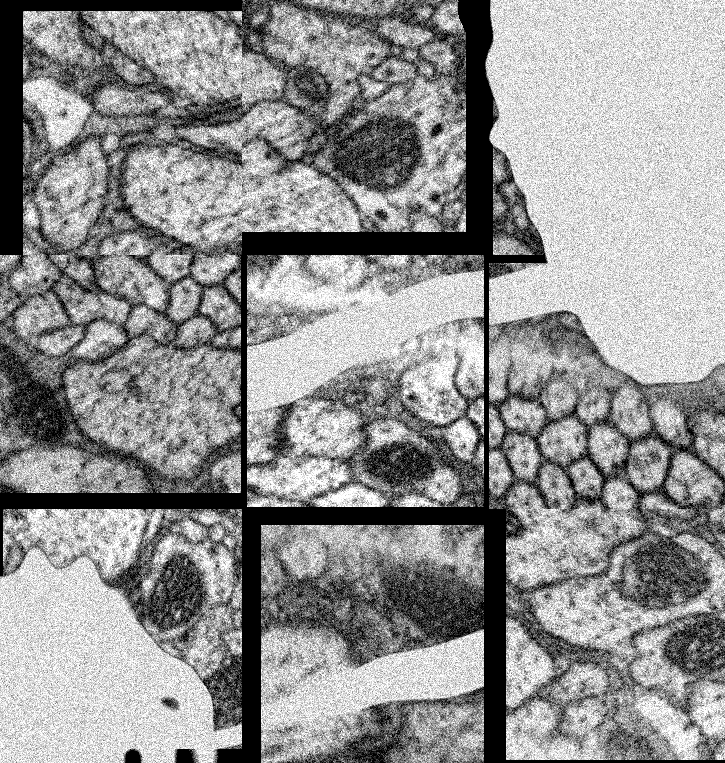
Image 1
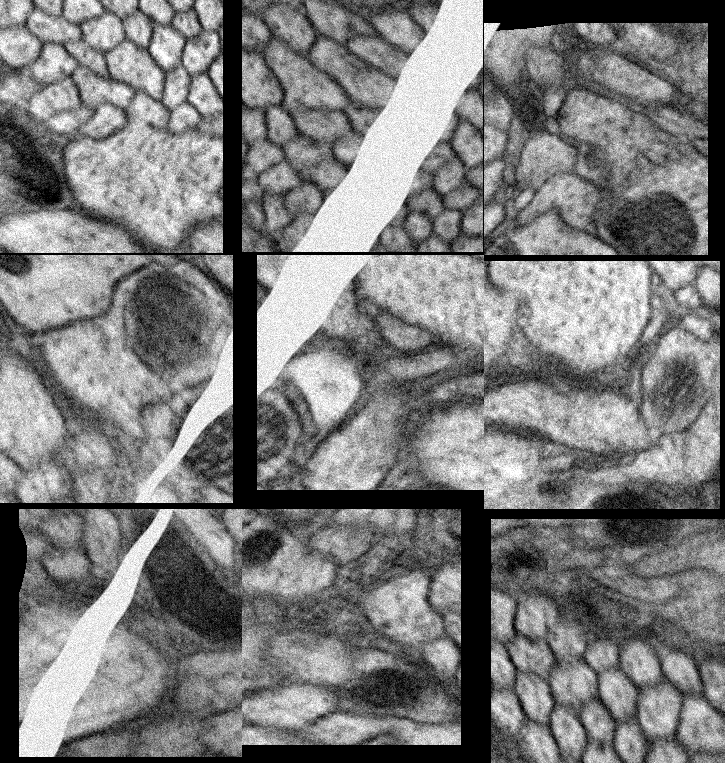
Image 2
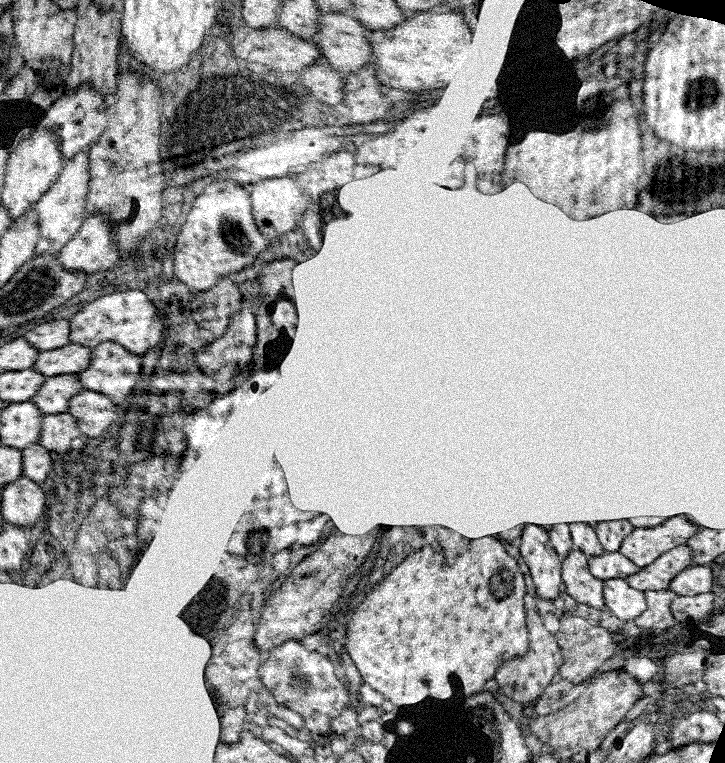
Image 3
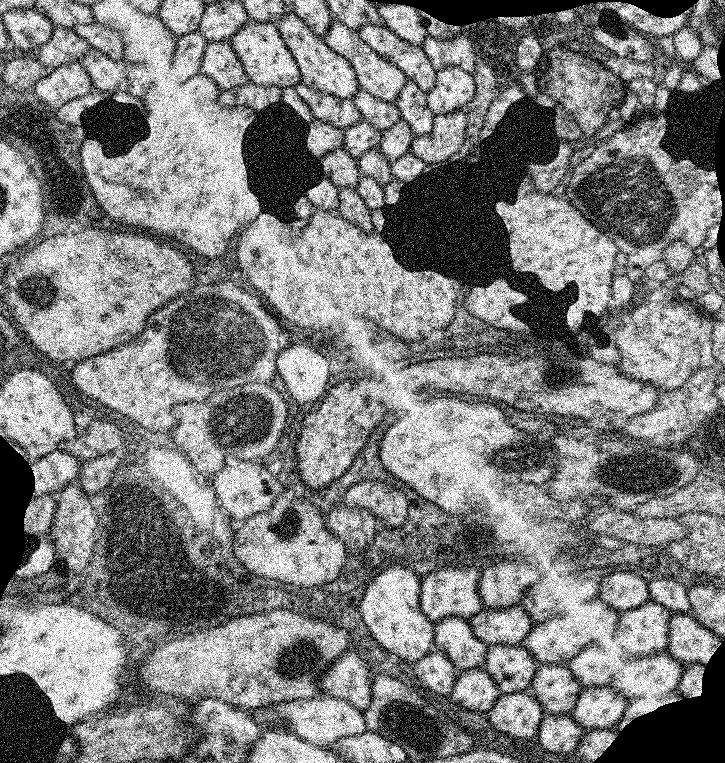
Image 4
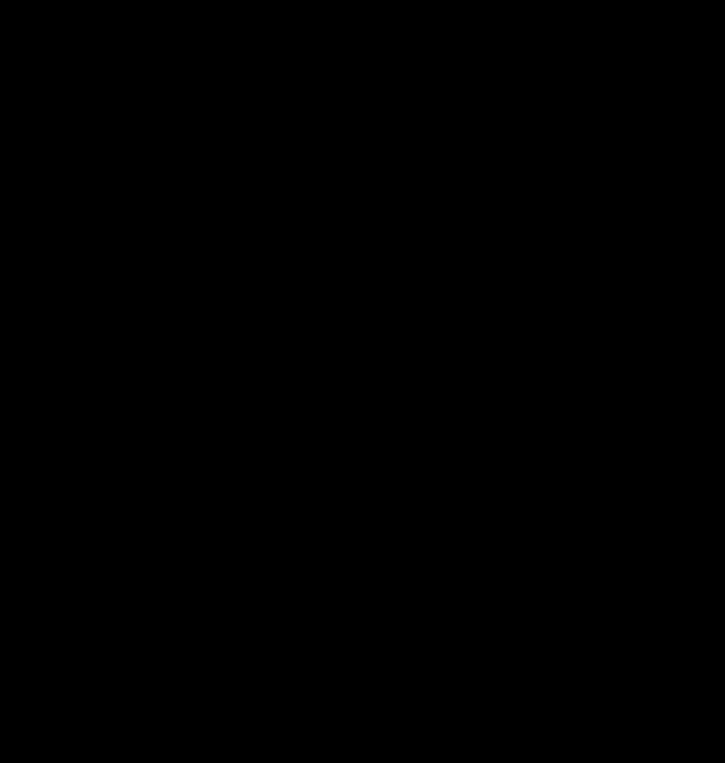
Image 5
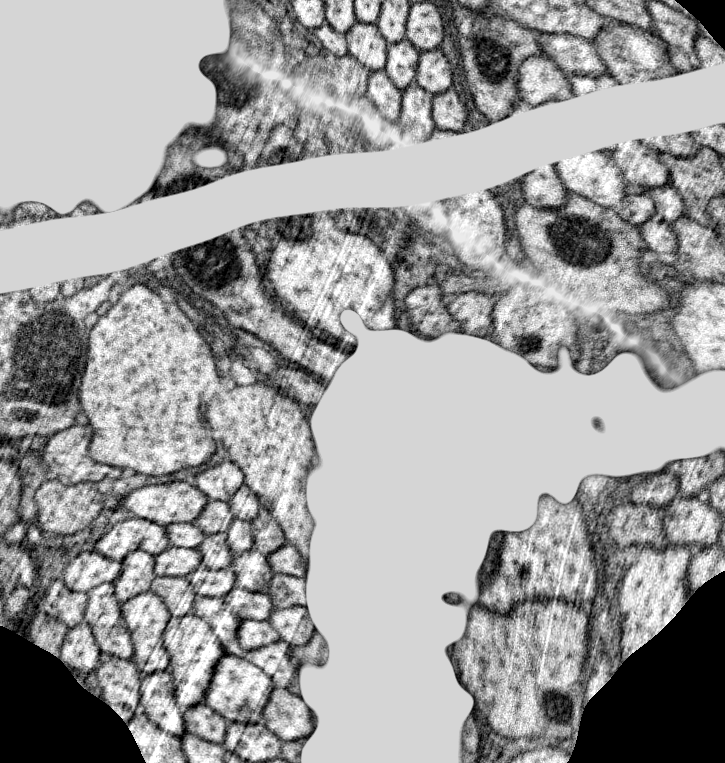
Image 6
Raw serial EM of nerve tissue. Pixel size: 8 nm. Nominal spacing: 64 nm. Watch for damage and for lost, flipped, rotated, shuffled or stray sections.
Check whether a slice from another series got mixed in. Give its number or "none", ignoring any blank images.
none

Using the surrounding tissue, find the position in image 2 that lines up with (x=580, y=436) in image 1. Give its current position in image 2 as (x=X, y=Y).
(x=593, y=687)

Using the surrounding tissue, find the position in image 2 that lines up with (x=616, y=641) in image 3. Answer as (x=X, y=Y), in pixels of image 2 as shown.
(x=530, y=132)

